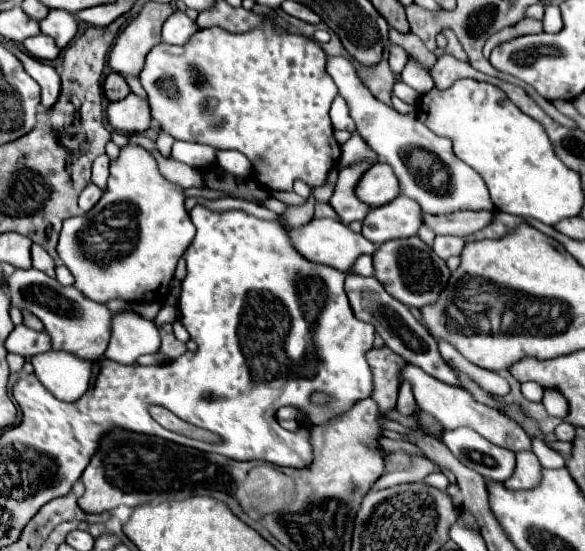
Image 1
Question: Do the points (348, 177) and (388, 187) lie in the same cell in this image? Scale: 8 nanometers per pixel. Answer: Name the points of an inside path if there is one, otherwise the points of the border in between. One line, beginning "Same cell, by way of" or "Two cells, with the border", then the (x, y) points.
Two cells, with the border (370, 166), (370, 169), (363, 173), (359, 182), (355, 185), (355, 195), (359, 198), (359, 201), (366, 203), (370, 208)

